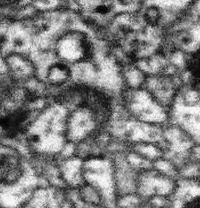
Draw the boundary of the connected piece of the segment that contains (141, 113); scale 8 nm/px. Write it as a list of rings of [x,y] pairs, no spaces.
[[[127,87],[122,93],[123,105],[136,117],[145,123],[167,125],[170,119],[166,102],[156,100],[144,87],[133,89]]]

